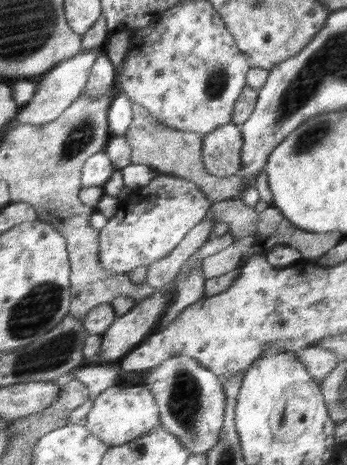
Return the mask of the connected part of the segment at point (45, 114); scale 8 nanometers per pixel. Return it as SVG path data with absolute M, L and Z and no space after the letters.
M103 46L94 49L83 49L75 57L60 62L60 65L51 70L50 74L45 74L38 81L38 92L32 98L32 102L23 106L22 112L19 114L20 123L34 124L34 126L44 126L50 124L54 120L60 118L68 106L83 94L83 90L87 84L88 77L91 74L91 68L95 65L96 58L100 56Z

